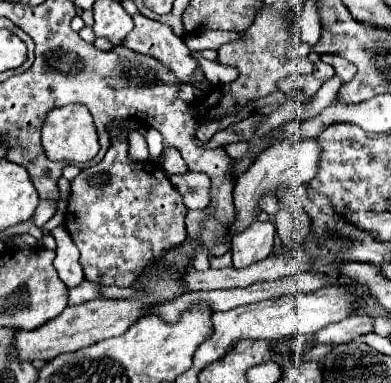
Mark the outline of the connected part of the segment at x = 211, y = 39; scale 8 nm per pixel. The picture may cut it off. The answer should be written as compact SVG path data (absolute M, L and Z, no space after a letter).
M216 30L216 32L190 34L190 36L184 38L184 42L188 44L188 48L200 52L200 50L206 50L206 48L214 48L214 50L218 50L222 44L228 44L228 42L240 38L240 36L242 36L240 32L220 32L220 30Z

